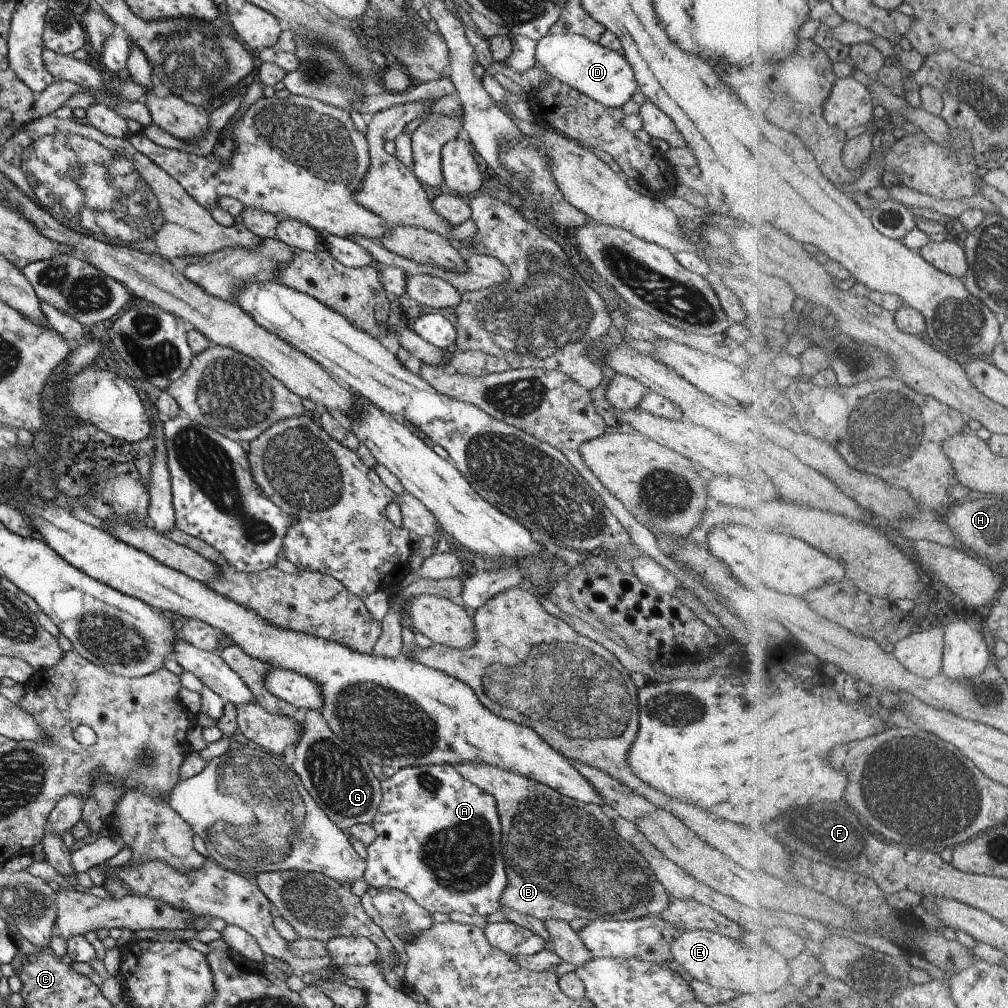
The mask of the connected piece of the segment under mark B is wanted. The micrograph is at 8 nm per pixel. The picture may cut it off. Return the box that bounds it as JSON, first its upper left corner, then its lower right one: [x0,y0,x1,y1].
[451,762,669,922]

